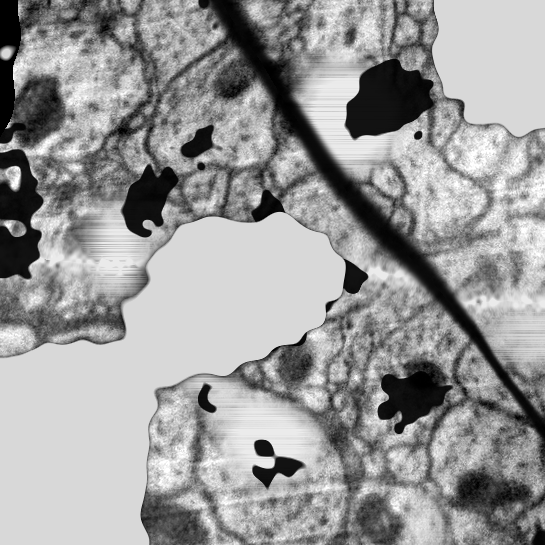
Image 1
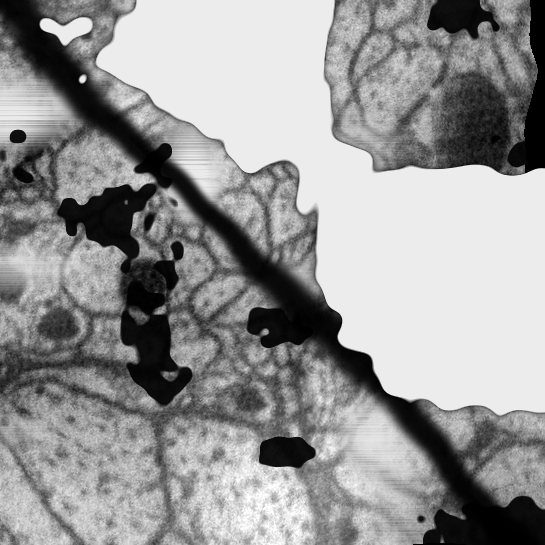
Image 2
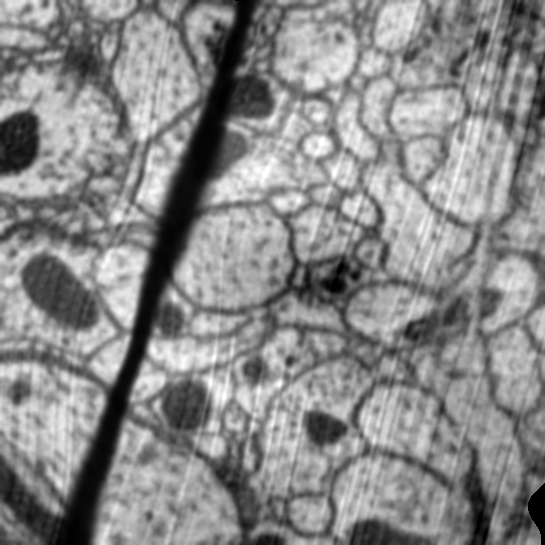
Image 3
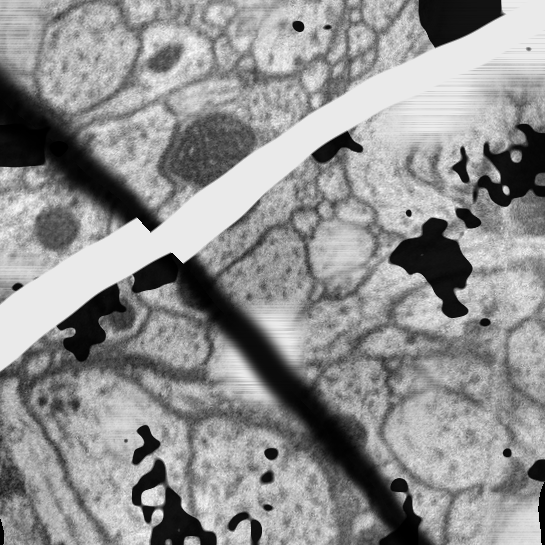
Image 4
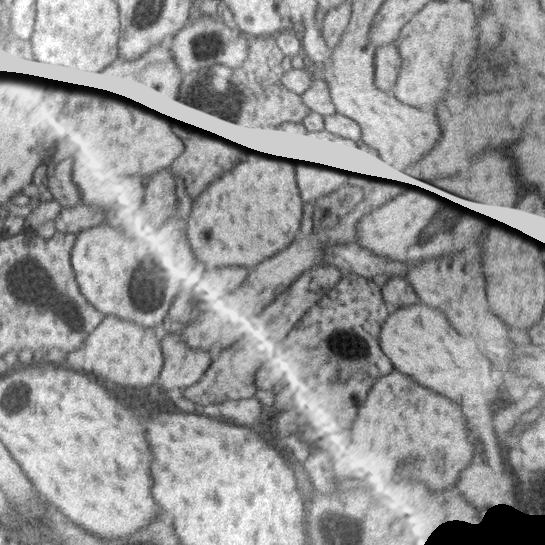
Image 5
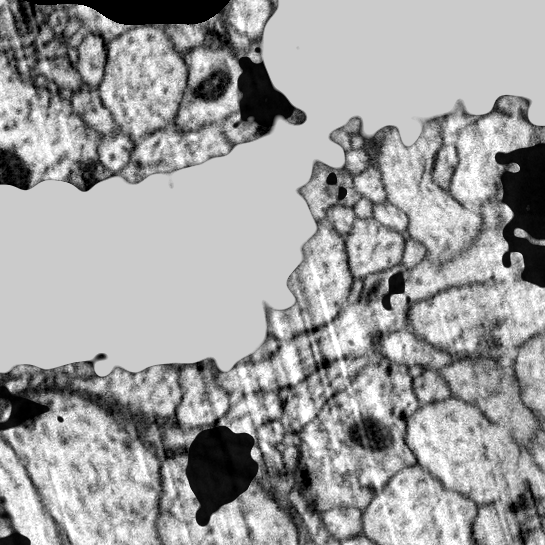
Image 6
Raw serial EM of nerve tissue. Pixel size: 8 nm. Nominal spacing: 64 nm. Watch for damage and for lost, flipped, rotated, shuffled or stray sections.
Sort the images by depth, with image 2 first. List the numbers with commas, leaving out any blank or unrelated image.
2, 4, 6, 5, 1, 3

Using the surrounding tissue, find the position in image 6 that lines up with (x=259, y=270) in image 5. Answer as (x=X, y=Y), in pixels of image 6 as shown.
(x=298, y=342)

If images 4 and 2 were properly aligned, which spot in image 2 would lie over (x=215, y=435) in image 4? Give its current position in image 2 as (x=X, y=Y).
(x=179, y=426)

